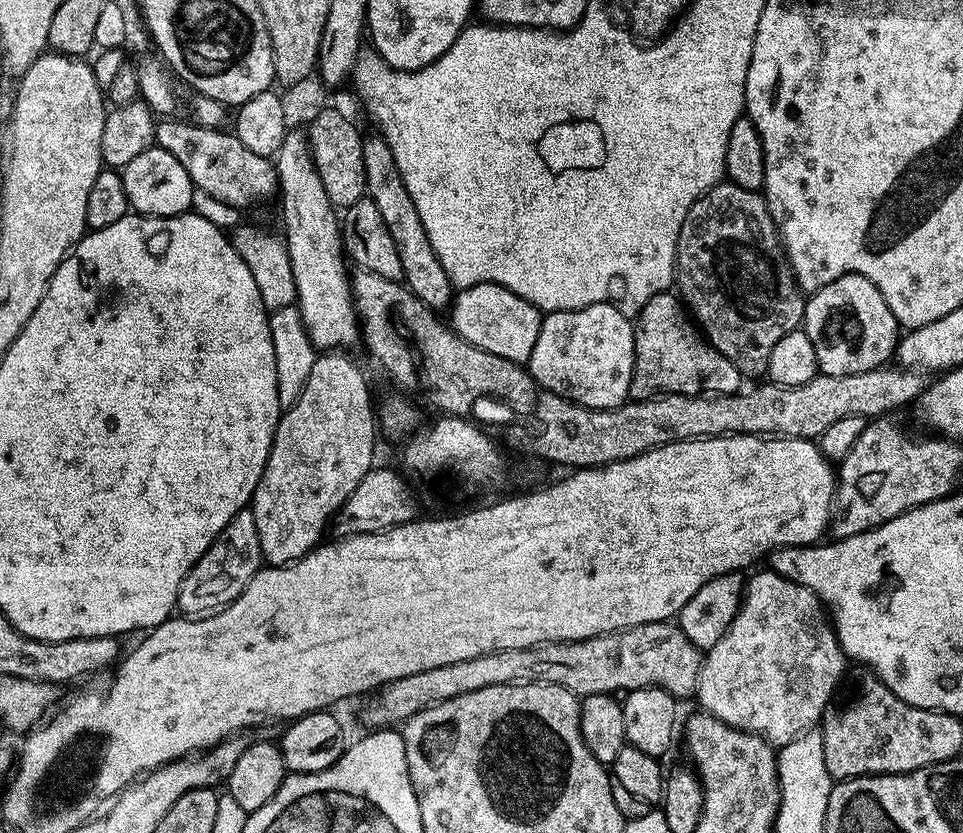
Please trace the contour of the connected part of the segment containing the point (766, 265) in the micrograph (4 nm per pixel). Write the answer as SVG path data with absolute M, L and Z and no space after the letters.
M721 182L709 192L702 193L688 207L676 243L674 284L677 289L680 287L679 295L699 331L713 348L734 362L744 378L763 377L768 371L770 350L804 323L806 296L790 271L788 256L780 242L780 231L772 221L768 203L760 192L742 190L742 186Z

